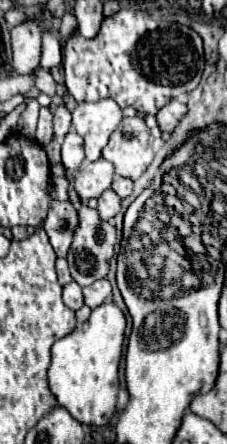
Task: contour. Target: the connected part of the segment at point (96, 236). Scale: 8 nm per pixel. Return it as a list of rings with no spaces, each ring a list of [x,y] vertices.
[[[73,203],[77,213],[79,213],[79,225],[75,229],[75,235],[73,235],[73,243],[71,243],[71,249],[67,253],[67,261],[69,261],[69,271],[73,275],[73,279],[85,287],[85,285],[91,285],[93,281],[97,279],[103,279],[109,271],[109,259],[113,257],[113,249],[115,249],[115,241],[117,241],[117,229],[109,223],[109,221],[103,221],[99,217],[99,213],[91,207],[87,207],[85,203]]]

